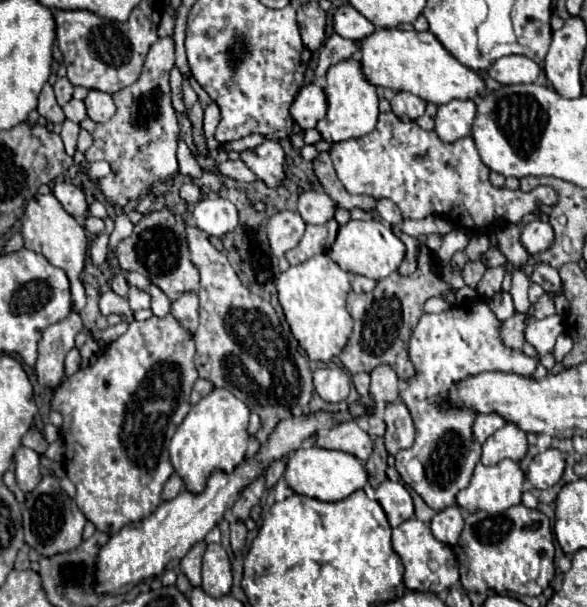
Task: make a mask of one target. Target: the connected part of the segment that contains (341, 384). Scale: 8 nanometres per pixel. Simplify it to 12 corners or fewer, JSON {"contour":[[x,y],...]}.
{"contour":[[324,366],[314,370],[314,388],[322,400],[348,398],[350,372]]}

